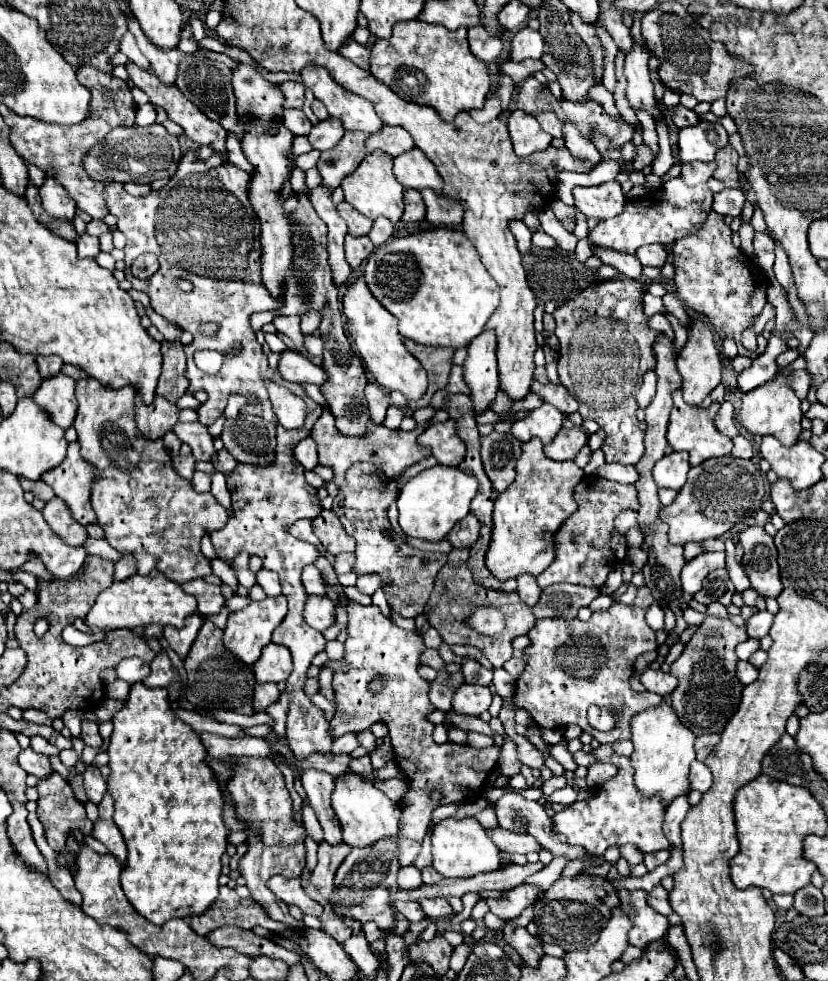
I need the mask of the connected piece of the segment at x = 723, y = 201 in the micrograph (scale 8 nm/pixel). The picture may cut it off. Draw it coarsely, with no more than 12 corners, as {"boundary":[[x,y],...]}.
{"boundary":[[724,189],[714,195],[714,211],[740,217],[744,193]]}

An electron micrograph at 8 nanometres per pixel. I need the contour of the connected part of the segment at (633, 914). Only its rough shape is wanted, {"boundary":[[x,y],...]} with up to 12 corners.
{"boundary":[[618,891],[632,929],[628,943],[646,947],[664,937],[668,919],[656,913],[646,891]]}

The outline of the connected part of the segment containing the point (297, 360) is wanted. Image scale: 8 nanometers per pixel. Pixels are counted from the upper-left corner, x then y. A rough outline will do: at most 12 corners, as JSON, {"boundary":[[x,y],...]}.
{"boundary":[[294,351],[282,353],[282,379],[326,383],[324,369]]}

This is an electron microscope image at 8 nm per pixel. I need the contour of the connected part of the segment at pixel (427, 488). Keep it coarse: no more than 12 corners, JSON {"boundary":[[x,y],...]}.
{"boundary":[[436,465],[398,497],[408,537],[442,541],[470,513],[478,481]]}

